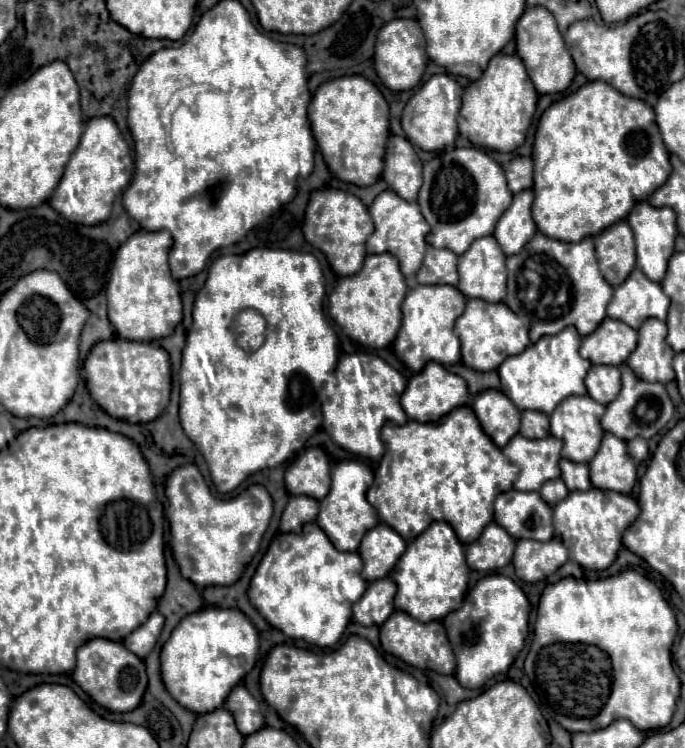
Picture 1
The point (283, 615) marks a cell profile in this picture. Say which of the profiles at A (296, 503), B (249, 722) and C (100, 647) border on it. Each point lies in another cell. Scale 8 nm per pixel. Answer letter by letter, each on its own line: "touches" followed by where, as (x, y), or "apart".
A: touches (299, 530)
B: apart
C: apart

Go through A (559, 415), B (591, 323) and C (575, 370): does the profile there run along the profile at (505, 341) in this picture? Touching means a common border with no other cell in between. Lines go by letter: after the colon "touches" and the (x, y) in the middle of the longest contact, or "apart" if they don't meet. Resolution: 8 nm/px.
A: apart
B: touches (520, 318)
C: touches (512, 355)

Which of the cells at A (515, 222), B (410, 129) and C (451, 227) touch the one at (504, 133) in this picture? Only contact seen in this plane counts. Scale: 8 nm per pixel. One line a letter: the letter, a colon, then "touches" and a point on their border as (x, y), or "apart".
A: apart
B: touches (458, 111)
C: touches (480, 147)

